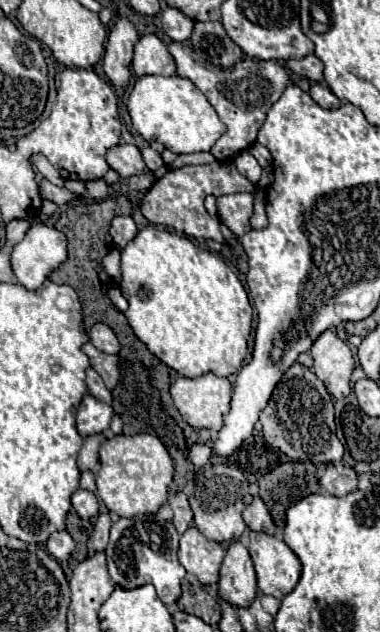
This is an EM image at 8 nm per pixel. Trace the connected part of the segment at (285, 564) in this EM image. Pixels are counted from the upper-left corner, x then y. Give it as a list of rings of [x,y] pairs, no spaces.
[[[249,532],[247,540],[247,550],[255,564],[259,590],[281,600],[299,582],[299,558],[283,540],[265,532]]]

